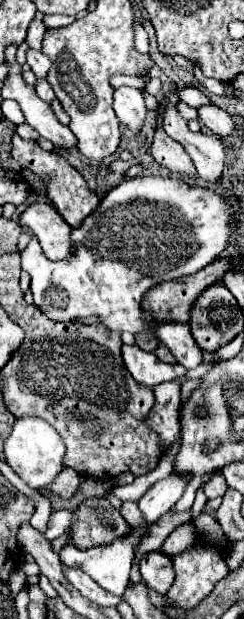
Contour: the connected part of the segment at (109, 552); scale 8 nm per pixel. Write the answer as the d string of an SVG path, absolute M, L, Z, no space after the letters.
M147 527L131 529L129 535L123 535L121 539L115 539L113 543L97 545L97 547L85 549L85 551L75 549L73 545L65 545L61 549L61 555L59 555L61 563L67 565L67 567L77 567L77 569L85 571L105 591L111 591L113 595L123 595L125 589L127 589L127 583L129 583L129 571L131 571L131 565L133 565L133 559L135 559L135 551L137 551L141 539L145 537L145 531L147 531Z

